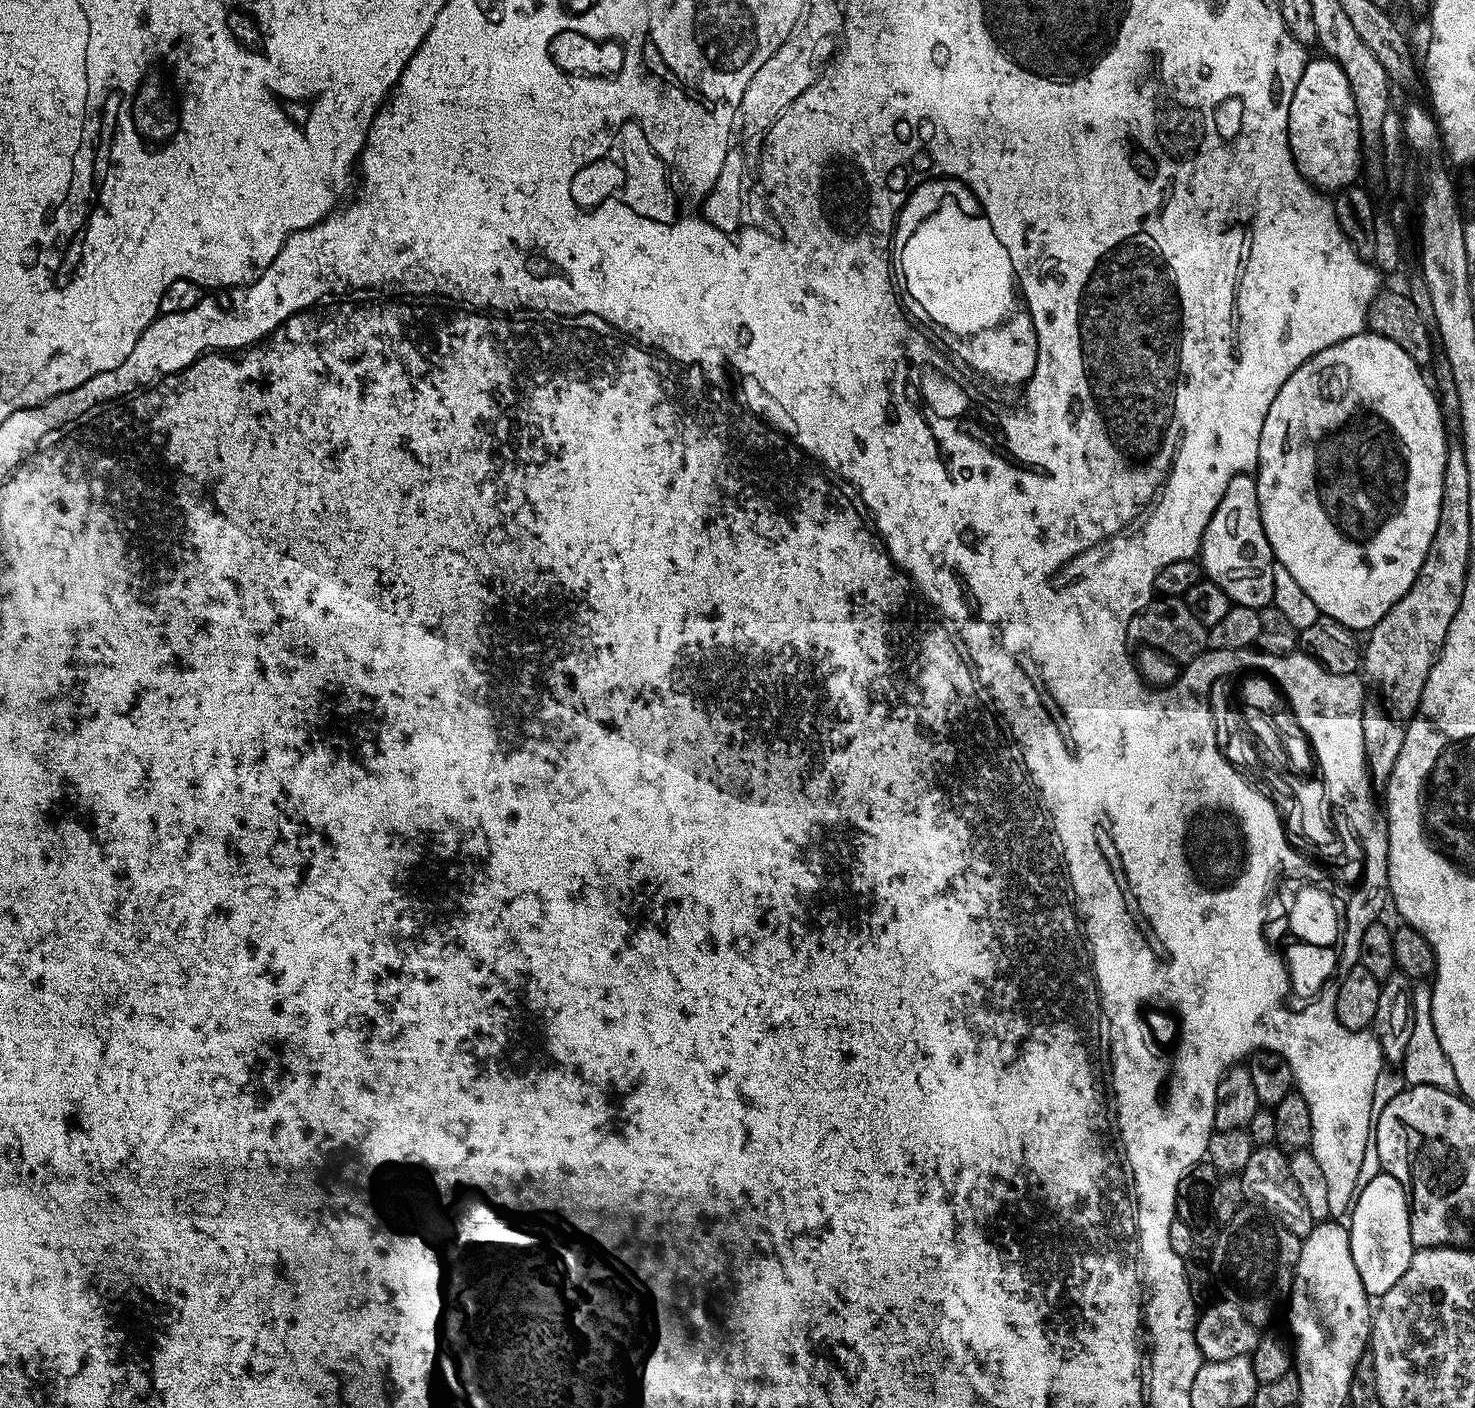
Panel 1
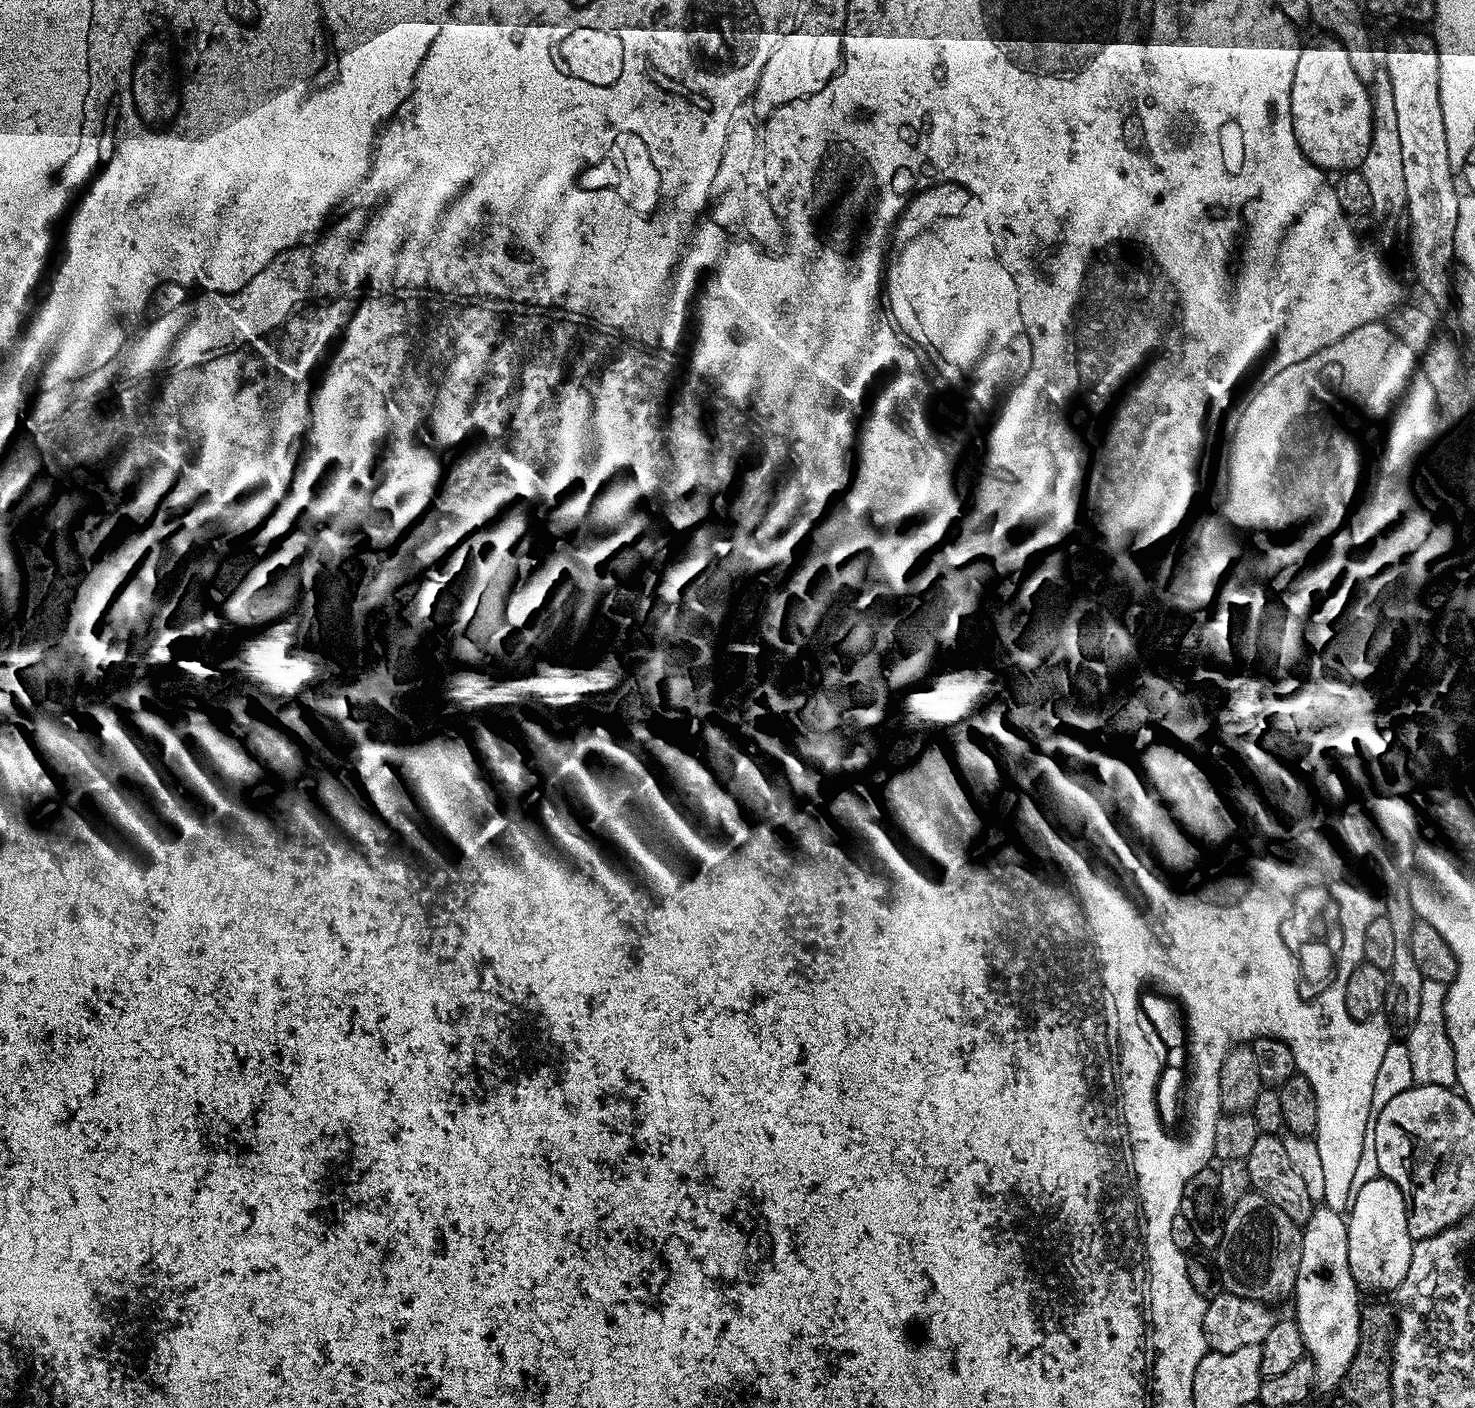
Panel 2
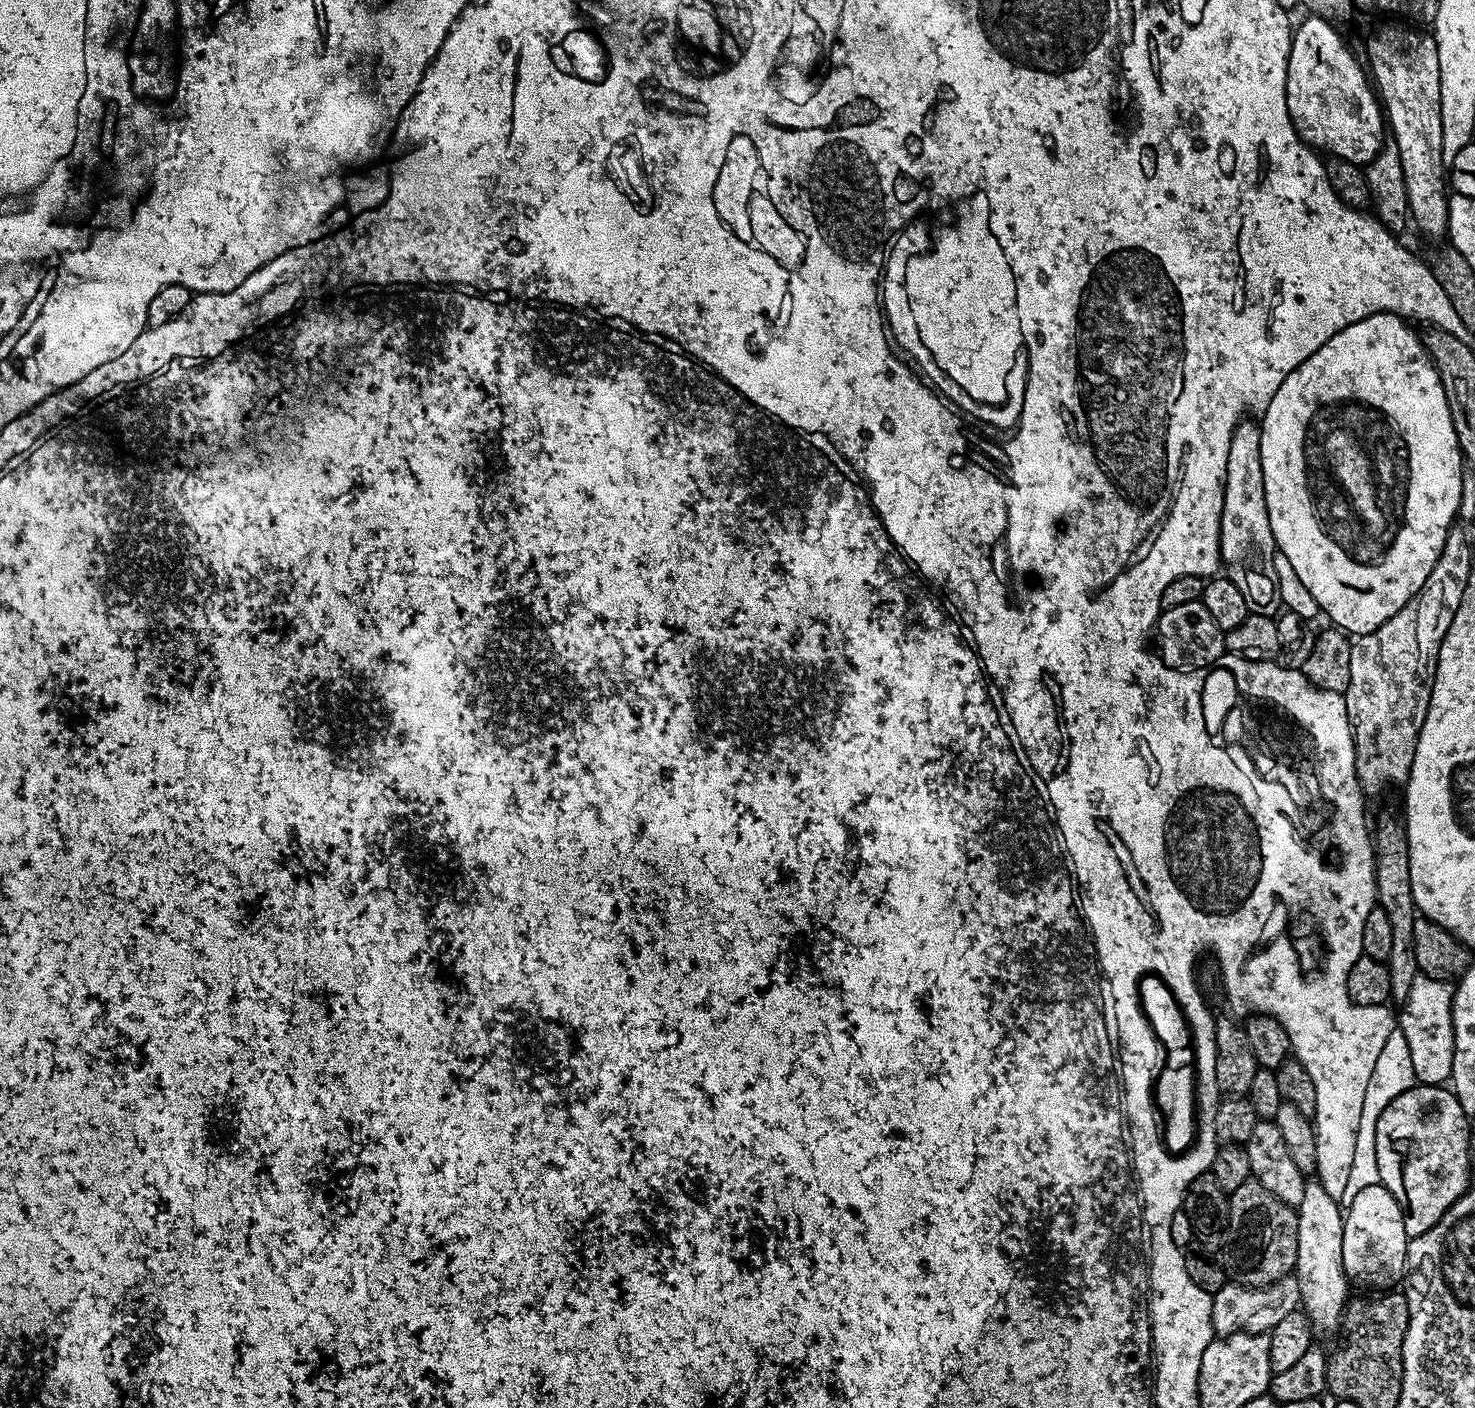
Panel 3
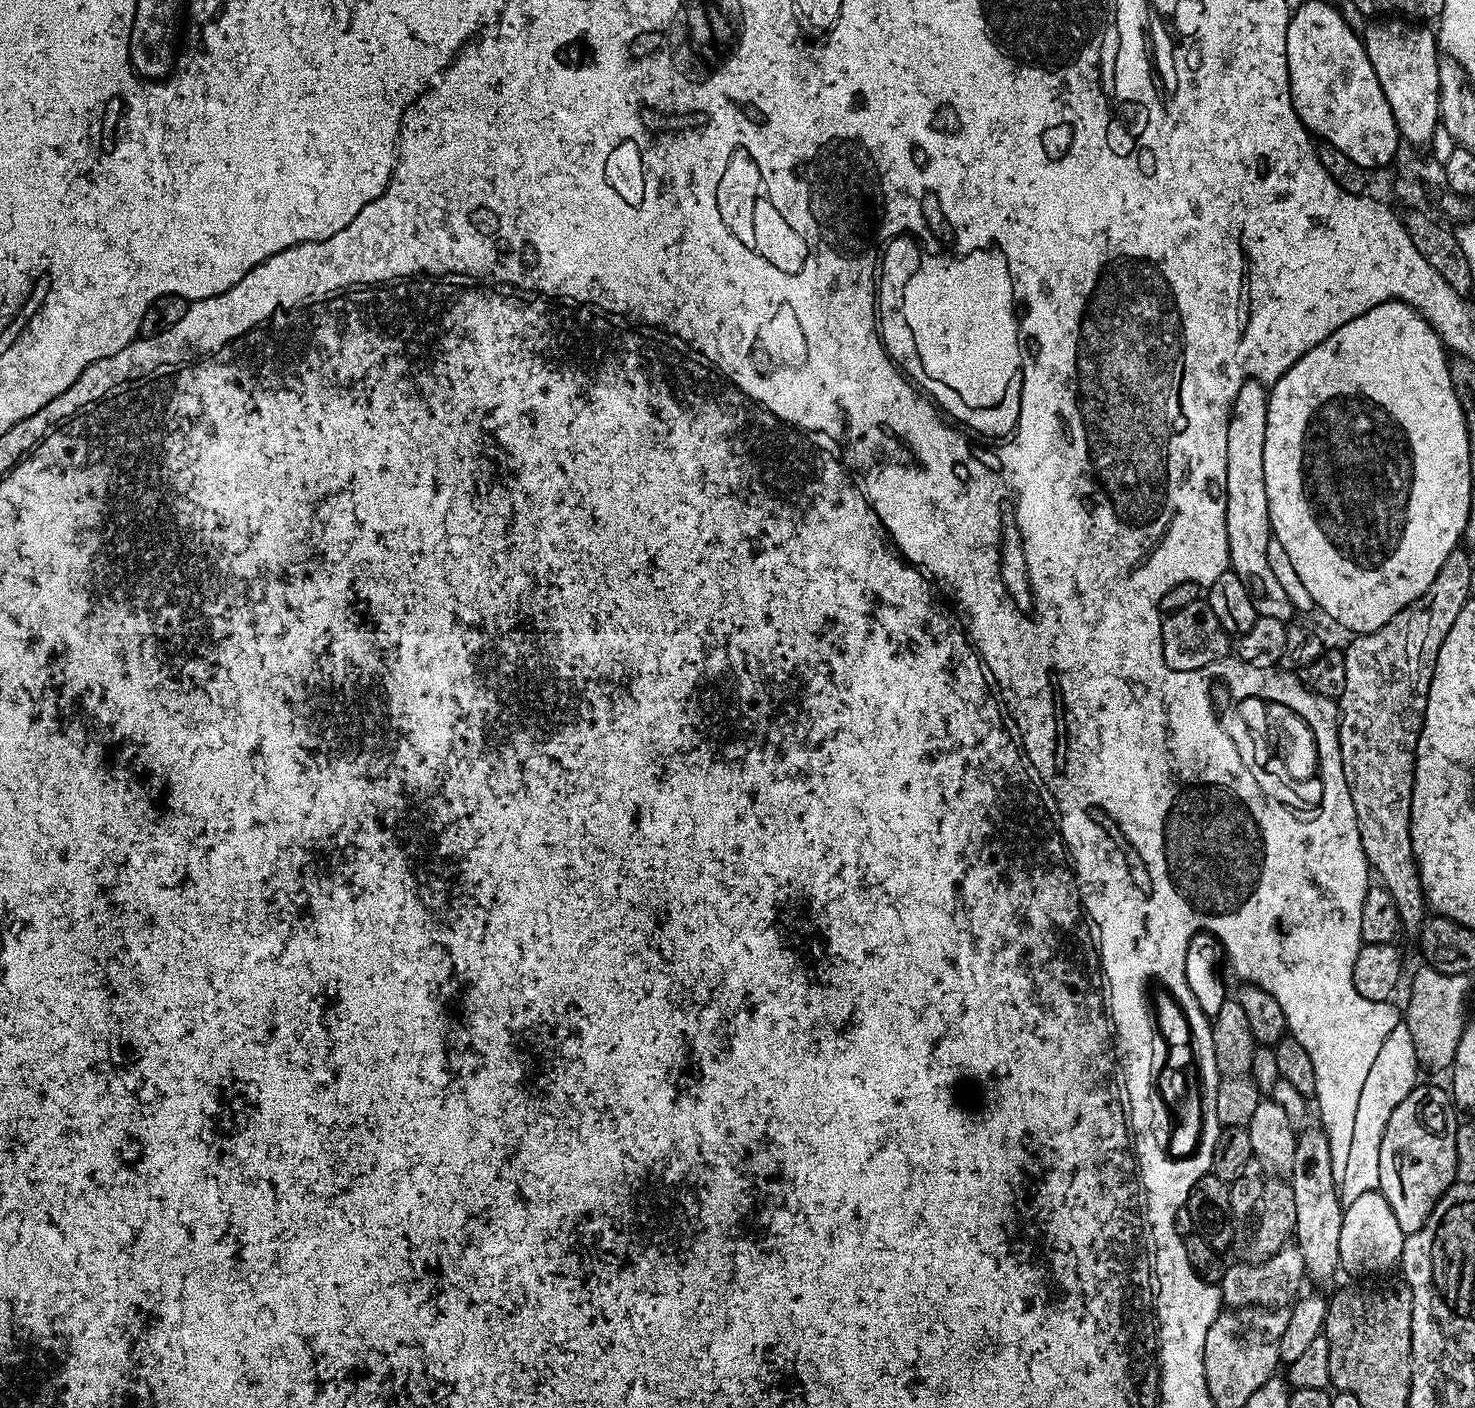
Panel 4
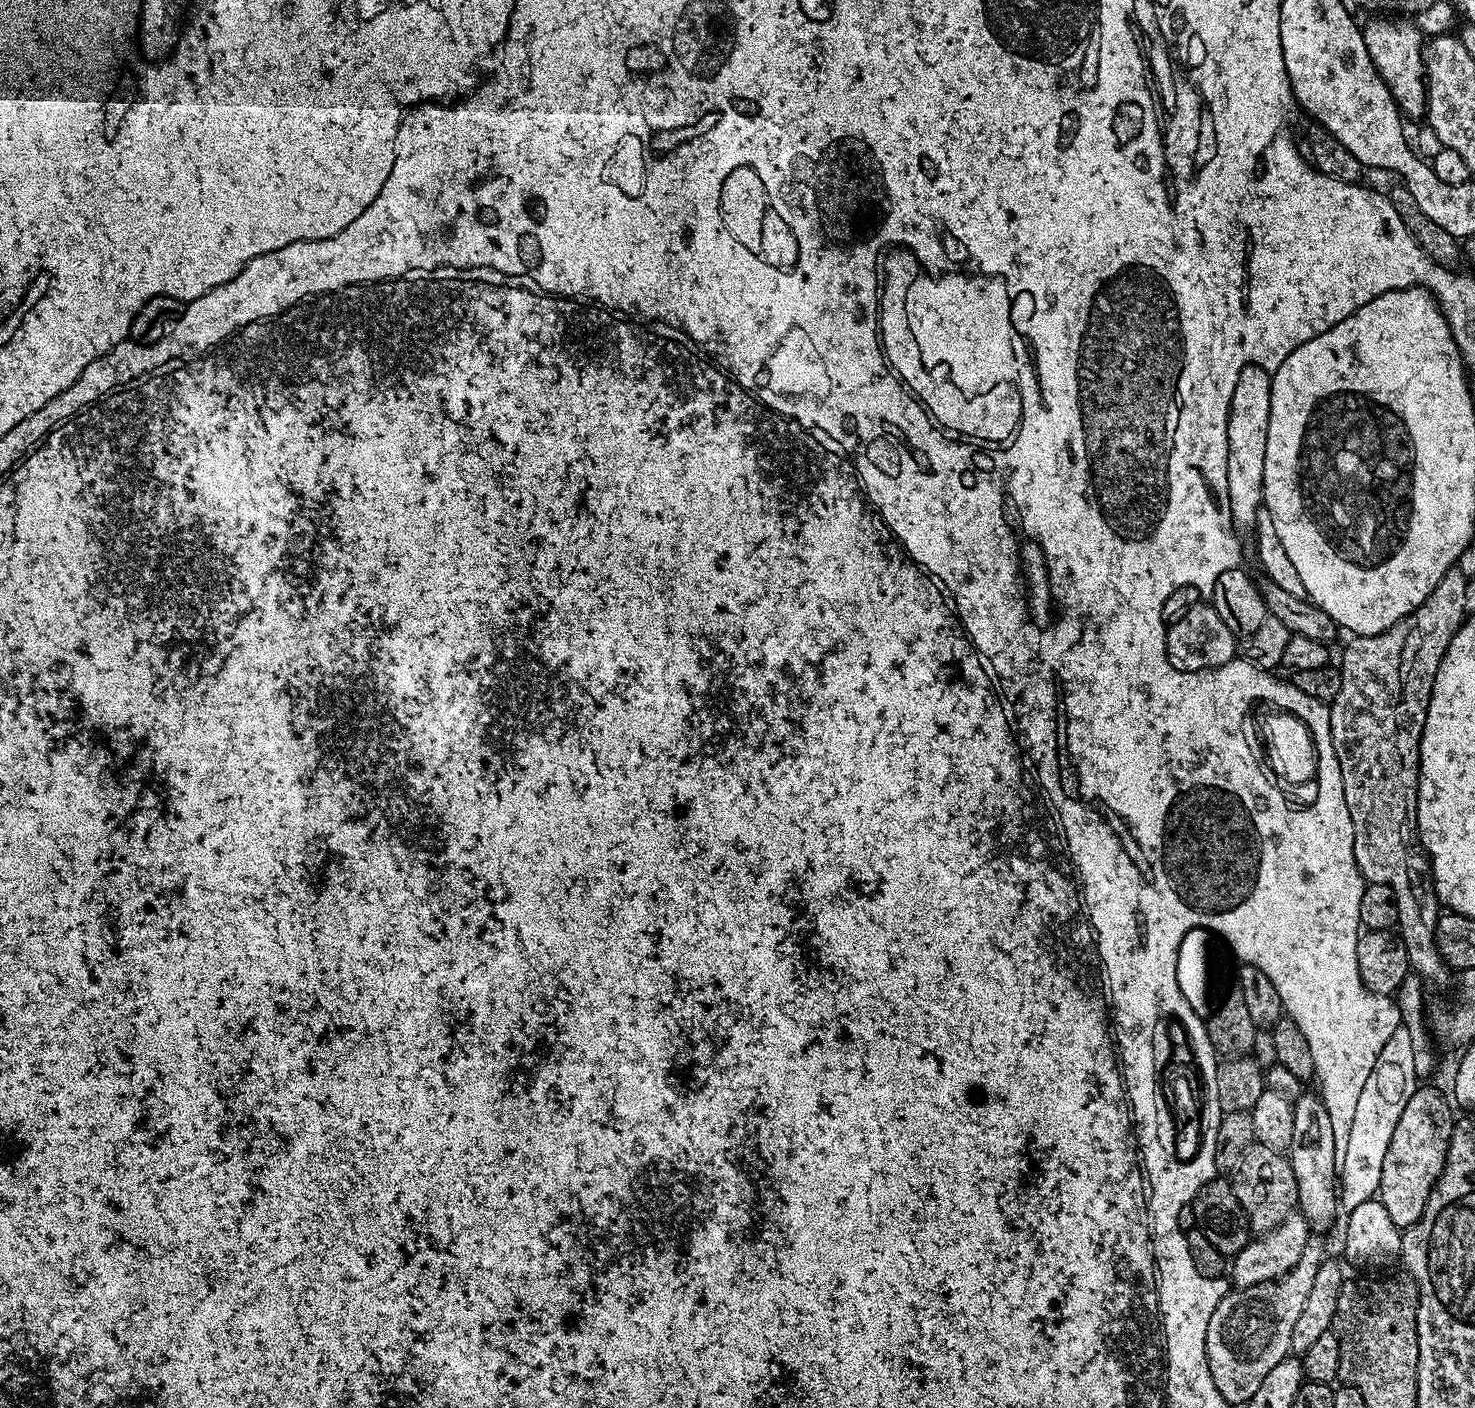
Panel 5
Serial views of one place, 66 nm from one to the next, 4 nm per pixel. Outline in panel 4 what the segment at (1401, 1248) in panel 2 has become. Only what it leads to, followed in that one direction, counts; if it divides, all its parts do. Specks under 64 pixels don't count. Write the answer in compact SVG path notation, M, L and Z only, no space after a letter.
M1378 1190L1361 1194L1344 1208L1339 1235L1339 1269L1352 1276L1368 1276L1397 1267L1405 1246L1405 1235L1384 1195Z

